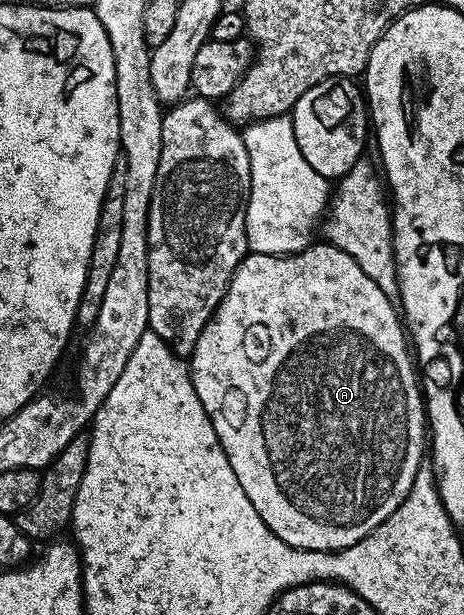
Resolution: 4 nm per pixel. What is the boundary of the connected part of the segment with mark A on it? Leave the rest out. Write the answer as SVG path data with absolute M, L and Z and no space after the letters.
M314 242L294 256L271 256L257 252L245 256L237 266L222 302L216 307L216 313L206 322L194 346L190 371L194 390L218 434L222 450L230 462L230 470L234 470L238 477L238 486L246 490L250 506L258 510L268 529L292 548L337 552L339 548L354 546L354 542L366 538L366 534L373 532L383 520L394 514L394 510L398 510L422 466L423 460L420 459L423 456L425 459L426 401L410 355L401 313L394 301L386 298L386 294L382 294L382 290L366 278L362 266L358 266L350 254L338 250L333 244Z

